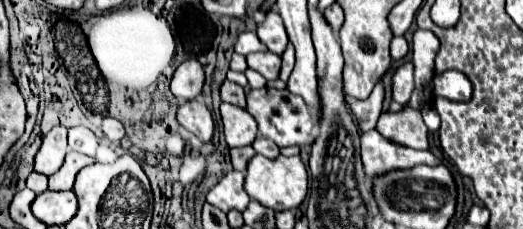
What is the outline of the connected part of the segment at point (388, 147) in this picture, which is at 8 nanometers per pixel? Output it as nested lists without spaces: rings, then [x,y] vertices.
[[[378,129],[362,133],[362,161],[368,179],[372,179],[376,173],[386,173],[392,169],[408,169],[418,163],[426,165],[440,163],[430,151],[398,145],[382,137]]]

